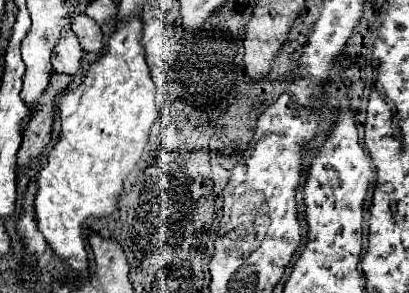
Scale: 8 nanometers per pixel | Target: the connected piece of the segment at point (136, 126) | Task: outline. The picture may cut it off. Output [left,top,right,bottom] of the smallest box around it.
[34,17,158,271]

